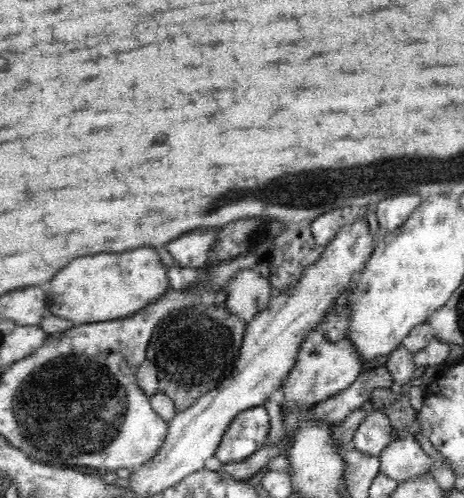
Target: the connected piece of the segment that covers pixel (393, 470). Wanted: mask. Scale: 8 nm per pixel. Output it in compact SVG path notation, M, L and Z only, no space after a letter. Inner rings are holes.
M408 436L406 440L398 438L396 442L388 444L378 458L382 464L380 474L396 482L424 474L434 464L434 460L422 450L420 442L414 436Z

